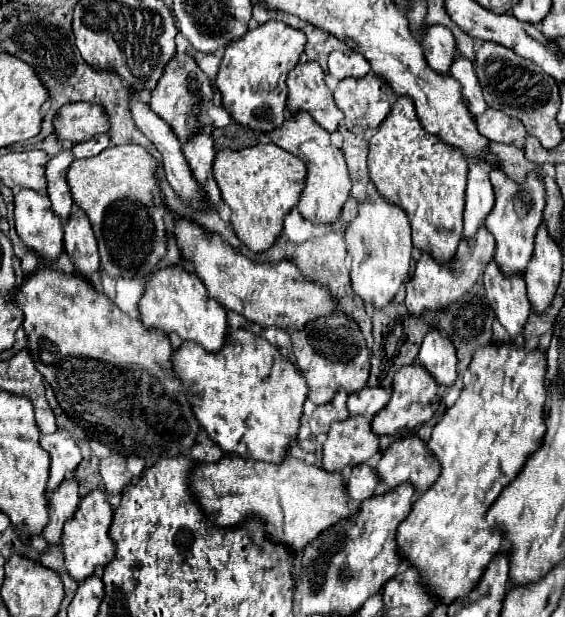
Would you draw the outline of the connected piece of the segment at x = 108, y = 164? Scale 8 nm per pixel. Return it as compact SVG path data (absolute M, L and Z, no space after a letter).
M109 146L105 152L83 158L83 160L73 160L67 172L67 182L71 188L71 196L77 204L79 210L83 210L95 230L97 242L99 242L99 254L101 254L101 266L105 274L111 278L119 276L151 276L157 270L159 260L165 254L165 224L163 224L163 212L165 204L159 192L159 184L153 174L153 156L149 156L147 150L141 146Z

